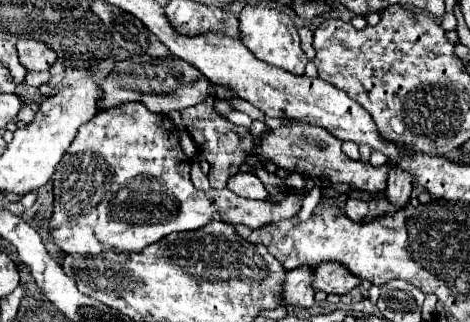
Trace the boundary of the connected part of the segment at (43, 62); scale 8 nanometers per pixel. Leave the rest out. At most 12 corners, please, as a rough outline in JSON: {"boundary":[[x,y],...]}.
{"boundary":[[19,40],[19,60],[27,70],[49,70],[55,50],[39,40]]}

